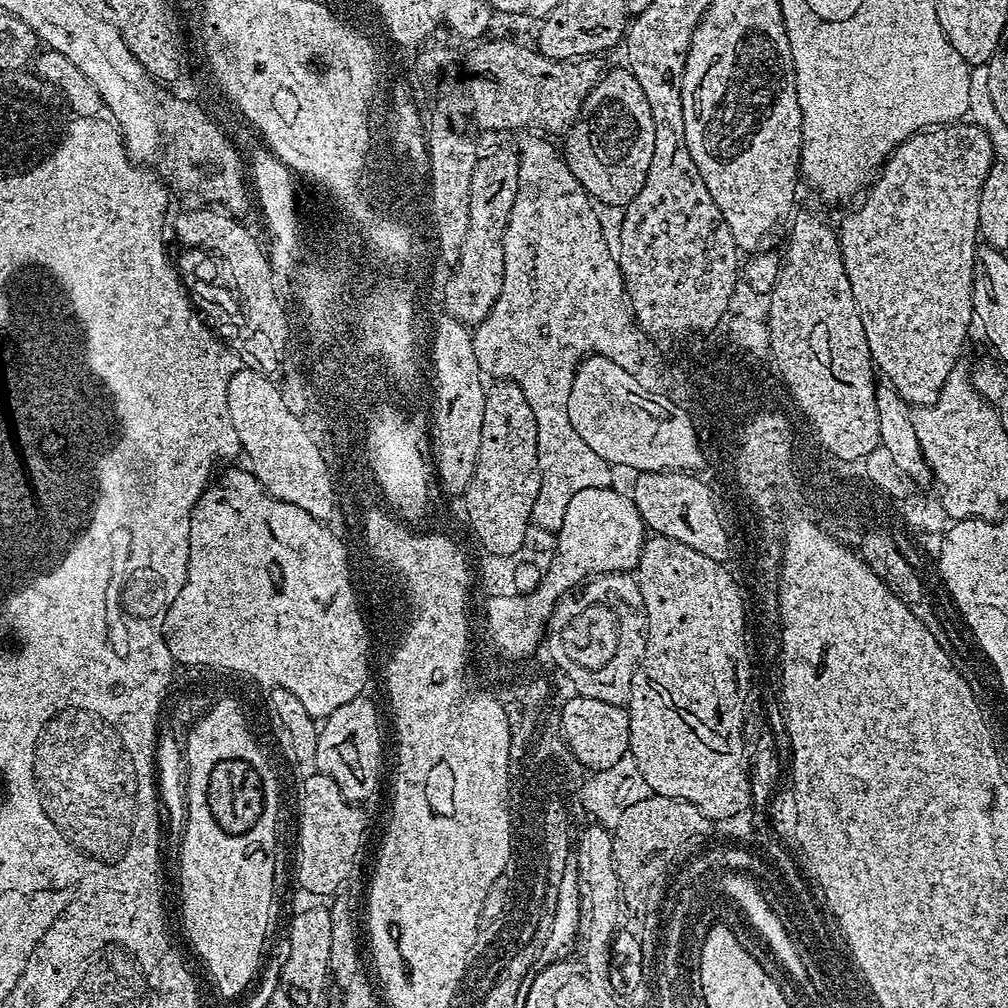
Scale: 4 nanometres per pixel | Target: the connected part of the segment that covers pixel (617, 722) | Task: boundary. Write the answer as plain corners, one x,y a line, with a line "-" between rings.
575,694
569,696
562,706
558,722
572,758
585,769
601,772
606,770
606,766
614,766
618,758
629,755
630,718
627,707
610,702
598,702
598,698
586,698

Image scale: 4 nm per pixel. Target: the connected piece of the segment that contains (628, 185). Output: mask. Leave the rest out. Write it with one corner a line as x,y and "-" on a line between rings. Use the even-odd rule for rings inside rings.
624,66
606,73
601,79
598,78
583,102
582,124
576,126
569,137
568,153
572,168
578,178
588,186
586,193
591,199
618,208
625,207
645,184
650,159
653,158
654,120
651,117
650,104
646,101
646,94
638,80

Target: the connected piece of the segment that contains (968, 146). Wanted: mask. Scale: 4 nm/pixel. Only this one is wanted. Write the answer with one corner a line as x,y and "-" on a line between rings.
957,122
955,124
945,124
929,128
922,132
917,132
906,142
902,142
892,151
888,161
884,163
875,180
872,181
870,187
863,193
860,205
853,212
848,212
841,218
838,223
838,235
840,238
840,253
842,254
842,262
846,266
846,278
850,278
850,290
854,290
854,302
858,306
858,314
862,318
862,330
866,330
866,342
870,346
870,354
872,355
872,363
878,369
879,375
883,377
887,383
894,386
894,390
898,390
898,394
902,394
902,398
906,398
906,402
913,406
927,406
935,404
936,399
942,394
942,390
946,386
946,378
950,378
950,374
957,368
960,351
964,348
964,343
968,340
968,327
973,327
974,313
972,310
972,291
974,290
974,266
976,265
976,249
978,247
978,237
980,234
980,223
978,222
978,202
980,201
980,191
982,190
982,182
986,178
986,174
991,170
994,163
994,153
992,151
992,143
987,134
982,131
976,124
971,122

